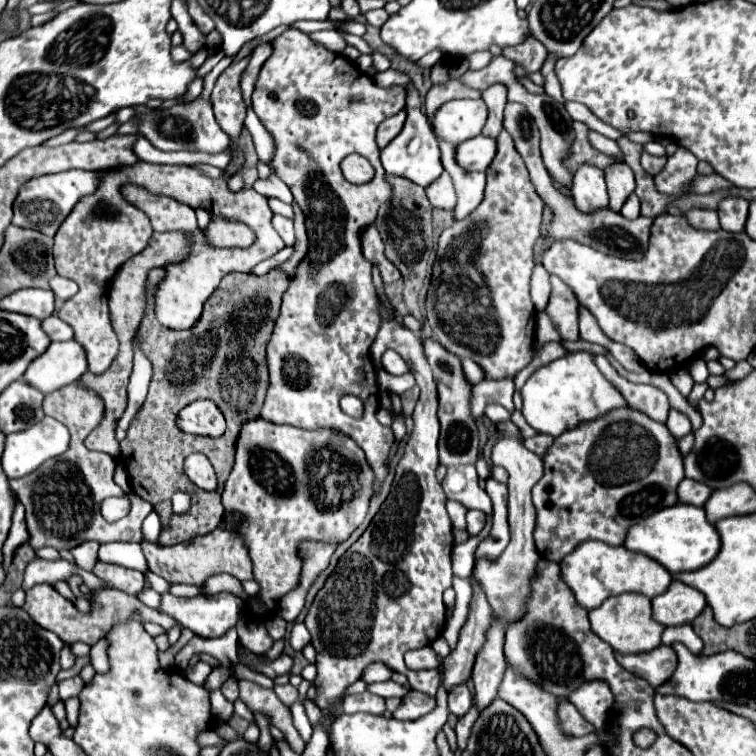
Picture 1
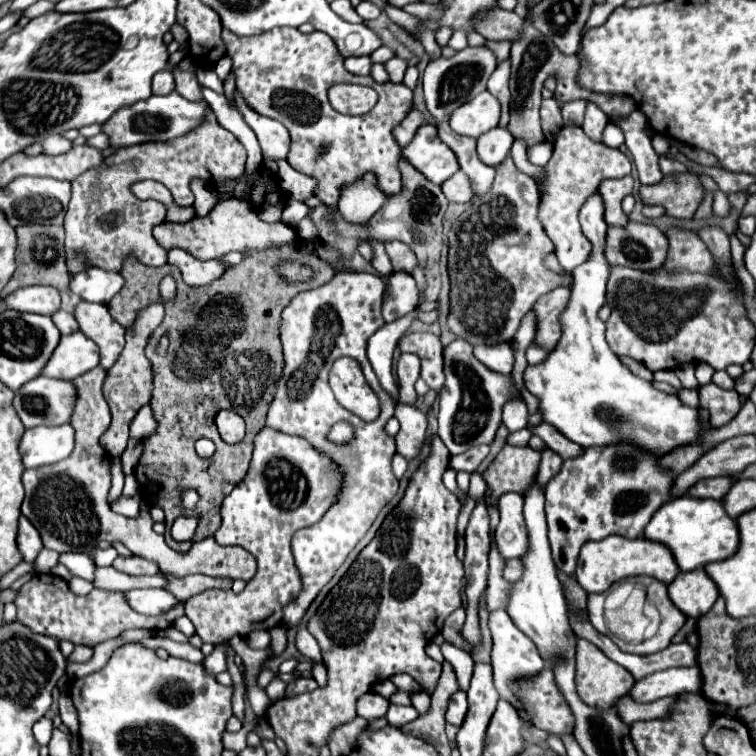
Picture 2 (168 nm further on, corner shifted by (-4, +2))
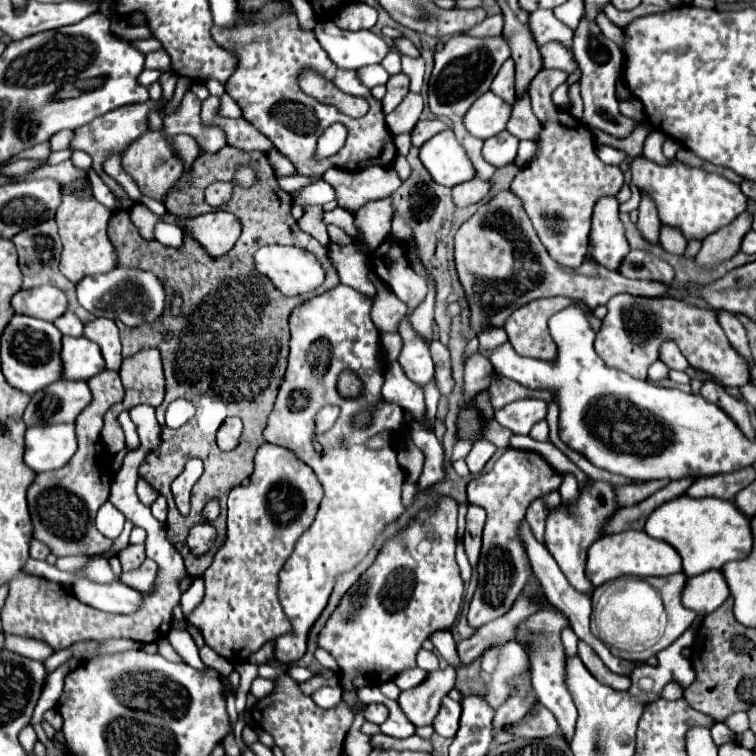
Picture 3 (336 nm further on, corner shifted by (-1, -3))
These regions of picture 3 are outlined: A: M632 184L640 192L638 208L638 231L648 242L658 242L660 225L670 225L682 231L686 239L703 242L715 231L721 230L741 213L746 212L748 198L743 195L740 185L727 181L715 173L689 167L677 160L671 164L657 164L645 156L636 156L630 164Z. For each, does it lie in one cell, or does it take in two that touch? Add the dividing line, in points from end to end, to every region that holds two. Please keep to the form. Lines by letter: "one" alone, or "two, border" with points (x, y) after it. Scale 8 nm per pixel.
A: two, border (639, 191), (643, 190), (653, 200), (657, 217), (662, 223)

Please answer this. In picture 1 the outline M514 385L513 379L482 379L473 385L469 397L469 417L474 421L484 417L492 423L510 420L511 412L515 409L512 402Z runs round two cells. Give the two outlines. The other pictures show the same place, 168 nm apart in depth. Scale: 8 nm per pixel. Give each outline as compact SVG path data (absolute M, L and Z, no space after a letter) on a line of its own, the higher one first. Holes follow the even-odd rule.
M482 379L478 384L473 385L469 397L469 417L474 421L484 417L485 406L489 403L501 404L511 413L515 409L512 402L514 385L513 379L494 381Z
M489 403L485 406L484 418L489 419L492 423L503 420L510 420L511 413L505 406L498 403Z

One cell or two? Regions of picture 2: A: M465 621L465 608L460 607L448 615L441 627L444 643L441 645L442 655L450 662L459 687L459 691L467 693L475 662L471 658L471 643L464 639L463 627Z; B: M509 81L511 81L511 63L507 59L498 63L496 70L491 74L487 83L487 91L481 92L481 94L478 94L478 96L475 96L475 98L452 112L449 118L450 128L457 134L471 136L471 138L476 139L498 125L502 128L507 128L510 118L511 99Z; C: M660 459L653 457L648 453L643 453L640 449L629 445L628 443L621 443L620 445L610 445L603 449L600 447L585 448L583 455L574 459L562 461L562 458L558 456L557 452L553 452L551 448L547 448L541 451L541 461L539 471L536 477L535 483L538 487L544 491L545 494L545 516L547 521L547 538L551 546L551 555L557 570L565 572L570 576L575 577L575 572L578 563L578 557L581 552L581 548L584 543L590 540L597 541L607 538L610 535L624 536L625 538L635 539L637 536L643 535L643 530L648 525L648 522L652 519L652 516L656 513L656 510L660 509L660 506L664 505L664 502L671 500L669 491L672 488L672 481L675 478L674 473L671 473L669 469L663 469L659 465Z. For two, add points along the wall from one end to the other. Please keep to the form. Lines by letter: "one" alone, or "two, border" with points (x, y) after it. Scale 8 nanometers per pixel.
A: two, border (445, 641), (458, 648), (470, 653)
B: two, border (486, 91), (489, 91), (499, 101), (499, 124)
C: two, border (563, 461), (558, 473), (544, 487), (544, 491)

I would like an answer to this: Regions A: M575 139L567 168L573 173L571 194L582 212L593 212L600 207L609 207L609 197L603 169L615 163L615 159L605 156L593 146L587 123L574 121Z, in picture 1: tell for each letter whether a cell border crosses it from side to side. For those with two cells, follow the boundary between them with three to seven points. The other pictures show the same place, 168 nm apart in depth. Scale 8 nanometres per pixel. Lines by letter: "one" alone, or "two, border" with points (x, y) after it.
A: two, border (602, 169), (593, 163), (584, 161), (575, 170), (575, 173)

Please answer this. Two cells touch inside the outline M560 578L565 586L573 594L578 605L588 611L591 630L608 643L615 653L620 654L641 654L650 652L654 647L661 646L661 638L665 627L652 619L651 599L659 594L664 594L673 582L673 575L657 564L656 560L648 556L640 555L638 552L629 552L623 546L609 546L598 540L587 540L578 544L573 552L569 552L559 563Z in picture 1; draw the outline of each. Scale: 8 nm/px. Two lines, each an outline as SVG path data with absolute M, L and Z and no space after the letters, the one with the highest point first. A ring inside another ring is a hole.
M587 540L587 542L578 544L573 552L569 552L562 558L559 566L561 580L564 581L565 586L569 587L573 599L576 599L577 604L585 611L592 611L601 606L604 600L619 594L638 593L648 599L654 599L655 596L667 592L670 583L673 582L673 575L666 568L661 567L661 564L657 564L656 560L649 559L648 556L640 555L638 552L629 552L623 546L609 546L598 540Z
M638 593L619 594L602 602L601 606L588 611L591 630L608 643L615 653L641 654L650 652L654 647L661 646L661 638L665 627L652 619L651 599Z

